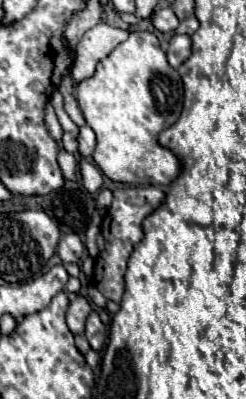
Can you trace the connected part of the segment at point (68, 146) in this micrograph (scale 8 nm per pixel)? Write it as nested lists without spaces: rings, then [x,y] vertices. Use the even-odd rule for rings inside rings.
[[[54,91],[54,97],[50,97],[50,103],[54,105],[56,115],[60,119],[60,125],[62,125],[62,143],[64,143],[64,149],[68,153],[78,153],[78,125],[68,117],[68,113],[64,111],[62,101],[64,101],[62,93]]]

